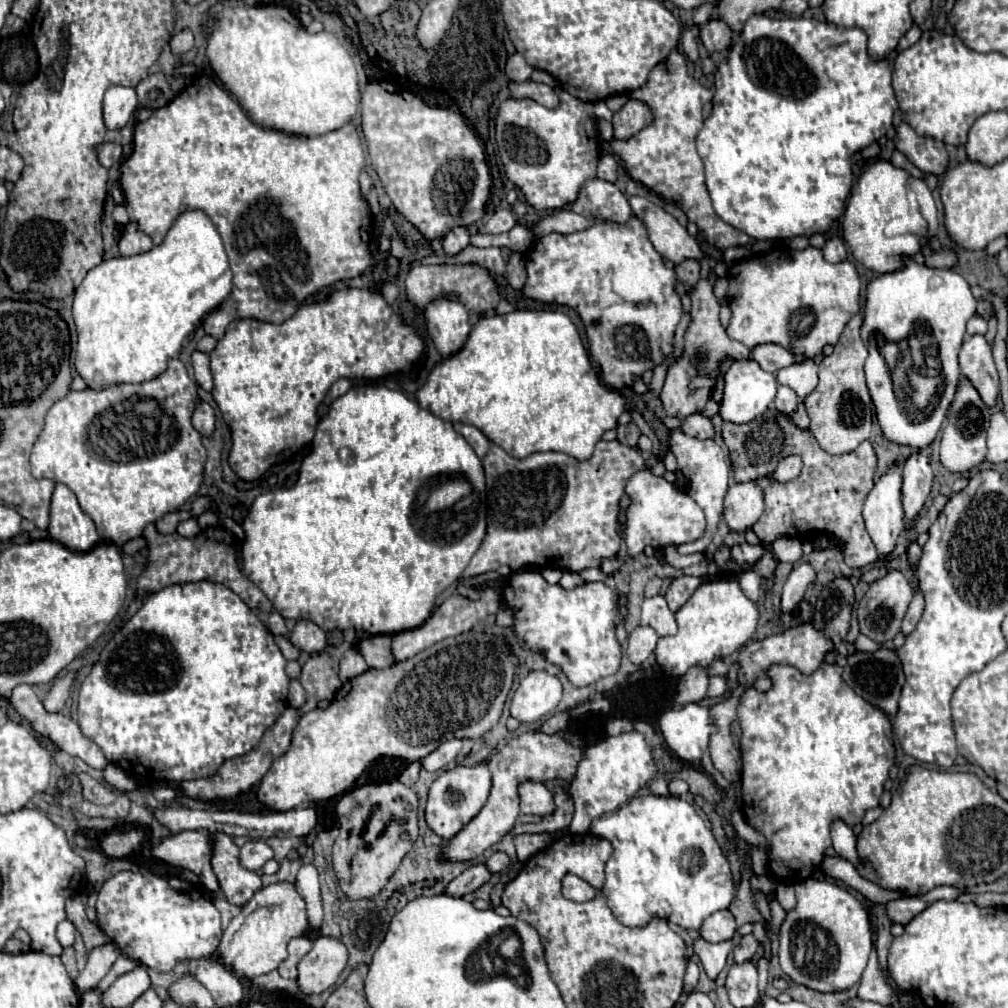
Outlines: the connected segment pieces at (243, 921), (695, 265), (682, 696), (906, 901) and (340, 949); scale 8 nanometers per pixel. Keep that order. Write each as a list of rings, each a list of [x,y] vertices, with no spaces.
[[[276,882],[258,890],[240,910],[236,918],[228,924],[222,940],[214,952],[216,960],[234,976],[254,980],[270,970],[276,970],[282,960],[286,960],[286,944],[294,936],[302,936],[308,928],[306,904],[290,882]]]
[[[684,260],[682,264],[676,266],[676,278],[678,278],[676,290],[680,294],[684,294],[686,290],[692,290],[696,286],[696,282],[700,280],[700,262],[698,260]]]
[[[694,666],[690,668],[676,684],[676,692],[674,698],[670,702],[670,706],[682,706],[682,704],[692,704],[692,702],[700,702],[706,696],[708,690],[708,670]]]
[[[898,898],[898,900],[890,900],[886,904],[886,916],[894,922],[894,924],[908,924],[916,914],[920,914],[928,904],[920,898]]]
[[[318,936],[312,950],[298,962],[298,988],[302,994],[322,994],[336,984],[348,962],[346,946],[336,938]]]

